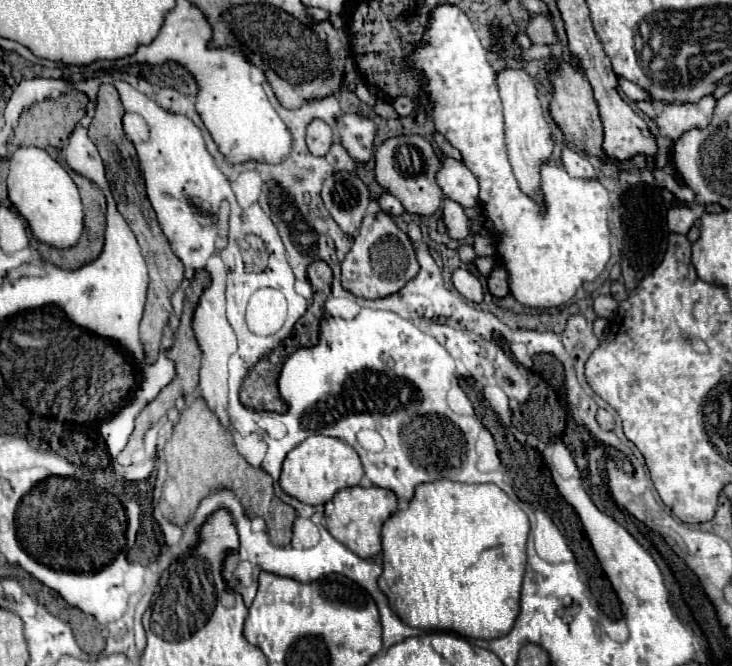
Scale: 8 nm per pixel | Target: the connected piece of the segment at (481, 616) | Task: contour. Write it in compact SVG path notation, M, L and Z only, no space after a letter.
M437 480L437 482L429 482L429 484L419 484L419 488L415 488L415 496L409 502L407 510L397 510L395 514L391 514L385 524L383 524L383 576L379 578L379 586L383 590L383 594L389 598L391 608L397 612L397 616L405 622L411 624L413 628L421 628L421 630L443 630L443 632L451 632L463 638L483 638L483 640L493 640L499 636L505 636L521 610L521 582L523 582L523 574L525 574L525 544L527 544L527 536L529 536L529 518L527 514L495 484L461 484L461 482L451 482L451 480Z

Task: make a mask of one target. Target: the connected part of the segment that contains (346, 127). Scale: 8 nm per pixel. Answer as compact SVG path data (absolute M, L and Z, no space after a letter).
M341 114L337 116L337 134L341 146L357 162L367 162L373 154L373 140L377 134L377 124L361 114Z

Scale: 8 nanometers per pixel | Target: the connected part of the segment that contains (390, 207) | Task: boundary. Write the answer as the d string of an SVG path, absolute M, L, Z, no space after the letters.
M389 192L381 194L381 198L379 198L379 206L381 206L387 214L393 214L393 216L401 216L401 214L405 212L405 208L401 206L401 202L399 202L395 196L391 196Z

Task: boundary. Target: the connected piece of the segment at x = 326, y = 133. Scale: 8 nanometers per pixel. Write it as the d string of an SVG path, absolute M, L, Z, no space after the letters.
M313 120L307 126L307 148L313 156L325 156L333 144L333 130L323 120Z

